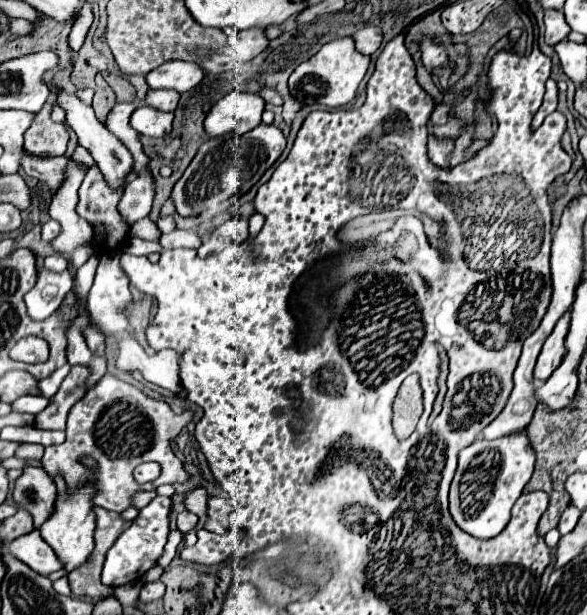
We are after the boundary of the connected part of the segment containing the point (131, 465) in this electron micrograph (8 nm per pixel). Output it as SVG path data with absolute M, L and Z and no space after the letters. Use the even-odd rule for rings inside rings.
M106 373L94 385L94 389L90 389L86 397L70 409L66 441L62 445L50 445L44 449L42 467L52 479L62 475L70 489L80 487L82 481L90 483L96 491L92 497L94 505L120 513L130 505L130 497L138 489L152 491L164 483L186 483L190 479L182 461L172 453L170 439L174 439L180 429L192 421L192 417L192 409L184 409L177 415L164 401L144 395L138 387L122 381L114 373ZM84 457L92 457L96 467L90 469L82 465ZM144 461L160 463L162 473L156 481L138 485L132 471Z

